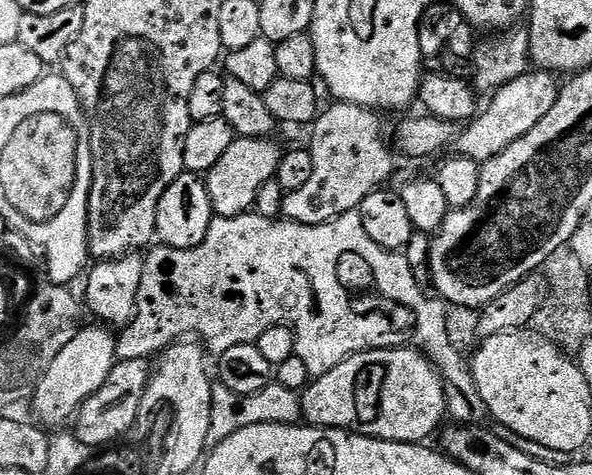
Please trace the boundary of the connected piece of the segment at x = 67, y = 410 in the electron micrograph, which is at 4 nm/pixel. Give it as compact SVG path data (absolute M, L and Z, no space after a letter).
M84 325L77 332L77 336L73 336L73 340L69 340L69 344L61 348L57 360L49 364L45 376L35 385L33 399L35 398L36 416L34 417L44 427L52 428L51 426L61 425L66 418L74 419L83 402L89 396L93 396L93 392L97 392L97 388L101 388L107 377L111 375L111 370L117 361L116 335L106 325L91 325L95 326Z

